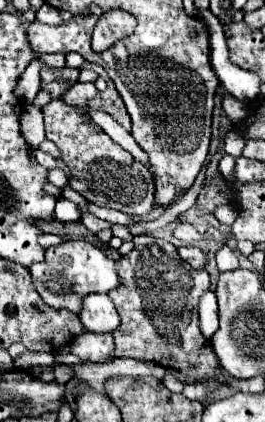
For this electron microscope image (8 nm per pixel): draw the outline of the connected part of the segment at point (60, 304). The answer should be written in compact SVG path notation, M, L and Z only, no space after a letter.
M66 241L58 247L46 249L46 259L42 263L30 265L30 275L34 289L52 309L70 309L80 313L82 299L90 293L110 293L120 285L120 275L116 271L116 261L110 259L100 247L88 241Z

